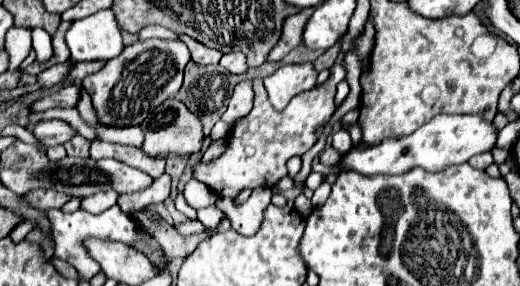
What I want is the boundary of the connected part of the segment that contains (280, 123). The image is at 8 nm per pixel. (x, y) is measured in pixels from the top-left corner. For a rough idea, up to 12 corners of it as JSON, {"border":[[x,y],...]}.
{"border":[[345,64],[281,112],[253,80],[253,110],[193,178],[231,200],[275,186],[319,140]]}

